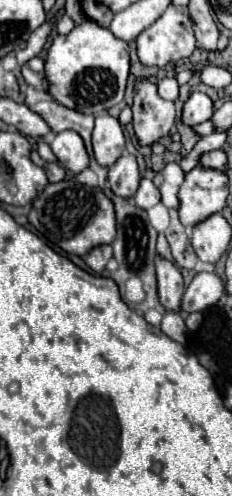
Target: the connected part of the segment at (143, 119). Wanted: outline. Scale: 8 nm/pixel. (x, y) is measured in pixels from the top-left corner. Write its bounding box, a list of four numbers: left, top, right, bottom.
[131,79,177,145]

